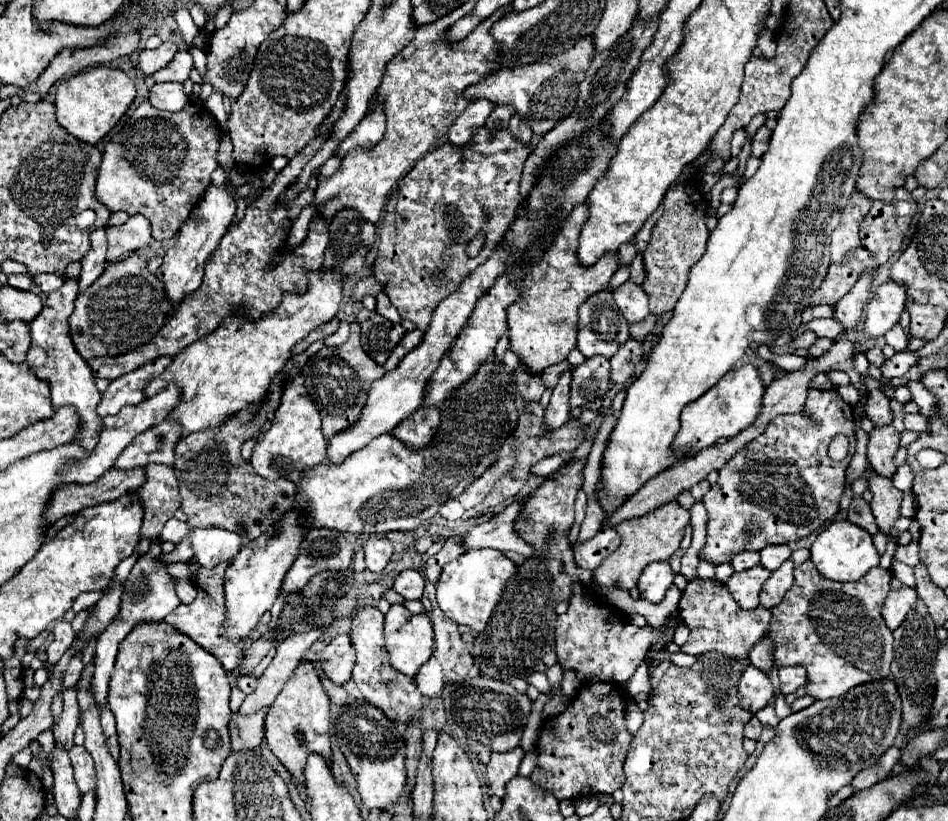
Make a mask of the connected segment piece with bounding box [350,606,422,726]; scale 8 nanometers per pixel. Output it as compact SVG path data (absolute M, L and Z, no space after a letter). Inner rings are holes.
M366 606L356 612L352 620L352 632L350 632L356 654L352 680L356 682L358 690L362 692L362 698L368 704L382 710L388 716L388 720L408 726L414 718L418 718L418 712L422 710L422 694L414 678L408 678L390 666L388 652L384 650L384 644L382 644L384 642L382 624L384 624L384 614L374 606Z

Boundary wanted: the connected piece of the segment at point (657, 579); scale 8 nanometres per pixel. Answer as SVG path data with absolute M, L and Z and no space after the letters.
M652 562L648 568L644 568L638 580L640 598L658 604L664 598L666 590L670 588L672 580L674 580L674 572L668 562Z

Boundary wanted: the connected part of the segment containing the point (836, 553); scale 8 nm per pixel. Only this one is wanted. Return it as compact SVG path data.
M834 520L830 522L816 538L816 542L810 548L812 562L830 580L838 582L854 582L860 580L870 568L876 568L880 564L880 552L876 550L872 536L866 530L860 530L860 526L848 522L848 520Z

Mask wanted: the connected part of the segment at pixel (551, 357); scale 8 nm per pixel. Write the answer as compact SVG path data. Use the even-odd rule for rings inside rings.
M584 204L576 206L572 214L560 224L556 240L544 252L544 258L530 266L522 286L520 298L508 308L508 338L510 350L518 354L520 364L534 376L542 374L544 368L564 362L570 350L576 348L576 326L578 326L578 308L586 302L588 296L606 290L612 274L618 270L618 256L600 258L588 270L576 266L576 234L584 224Z

